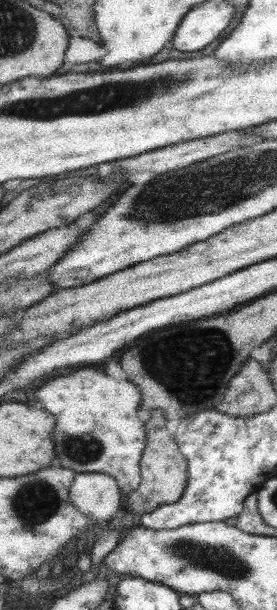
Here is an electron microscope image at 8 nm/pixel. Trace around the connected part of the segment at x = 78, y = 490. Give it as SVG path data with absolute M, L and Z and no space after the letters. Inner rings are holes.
M76 473L69 490L69 500L76 510L88 517L90 522L101 525L112 523L115 520L115 514L122 508L116 481L107 474Z

